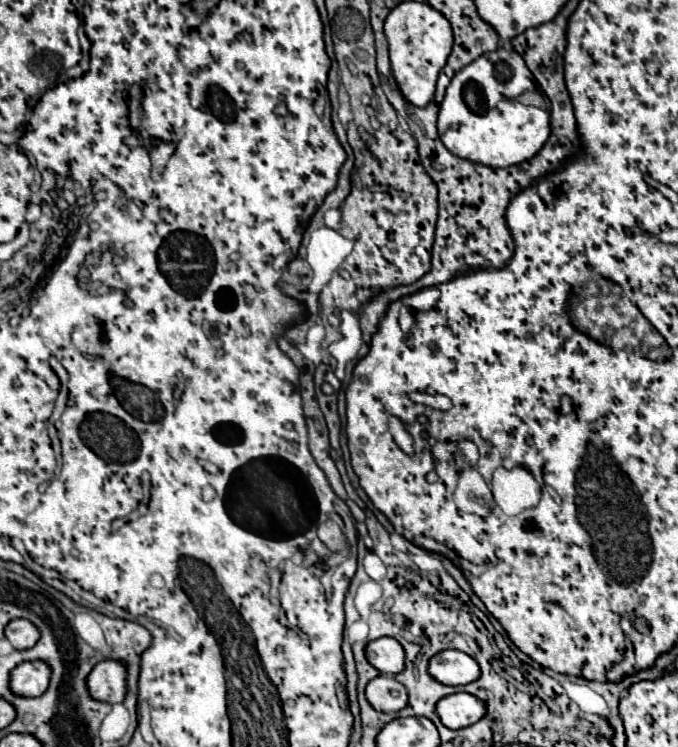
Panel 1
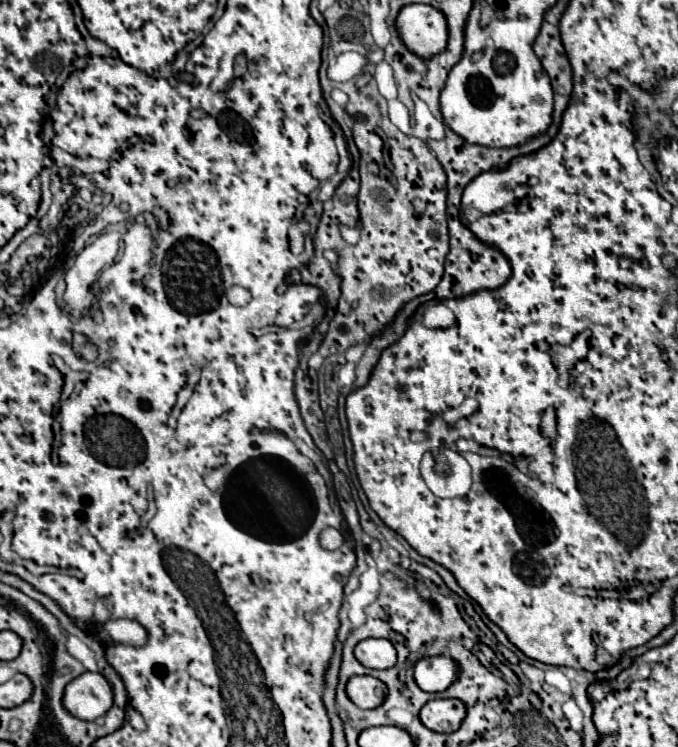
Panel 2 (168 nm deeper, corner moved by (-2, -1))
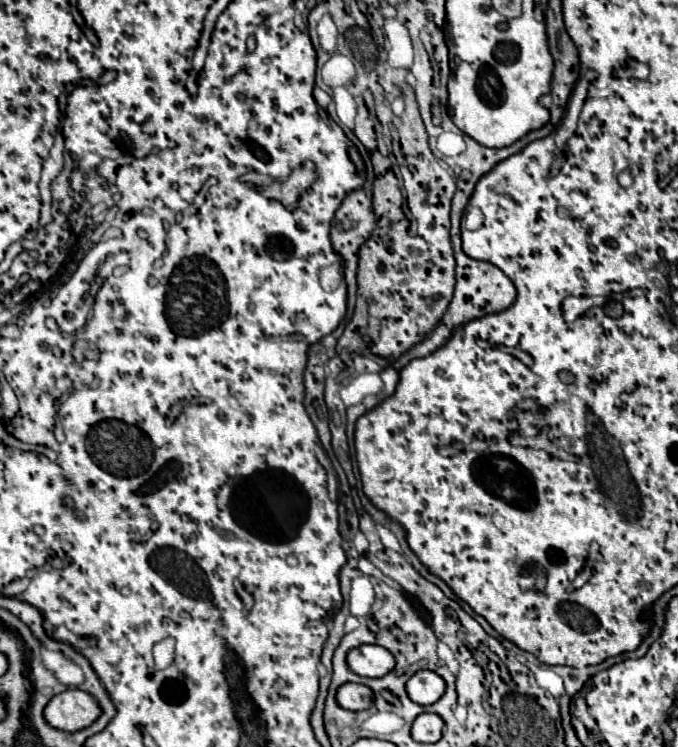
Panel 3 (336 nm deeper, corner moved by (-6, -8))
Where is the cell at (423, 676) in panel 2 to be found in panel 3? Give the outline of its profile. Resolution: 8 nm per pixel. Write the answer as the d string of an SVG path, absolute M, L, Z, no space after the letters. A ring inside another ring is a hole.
M420 670L408 680L406 692L414 702L426 706L438 702L444 696L446 682L432 670Z

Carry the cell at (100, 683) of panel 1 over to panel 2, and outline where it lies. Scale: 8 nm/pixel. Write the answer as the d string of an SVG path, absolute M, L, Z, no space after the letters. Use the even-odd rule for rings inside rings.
M86 671L64 687L62 705L70 715L82 721L94 721L112 707L112 687L100 673Z

